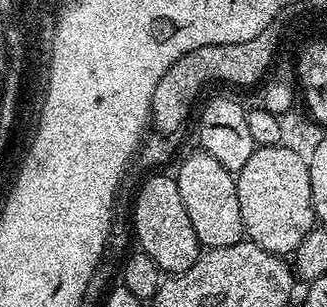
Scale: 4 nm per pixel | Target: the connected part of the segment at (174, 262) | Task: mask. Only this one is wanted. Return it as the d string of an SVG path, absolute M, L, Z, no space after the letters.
M159 175L148 176L151 178L140 187L135 197L133 237L139 240L138 248L147 253L164 274L185 273L197 263L201 246L193 231L193 223L189 223L189 211L185 211L185 203L181 203L181 191L175 177L155 176Z

